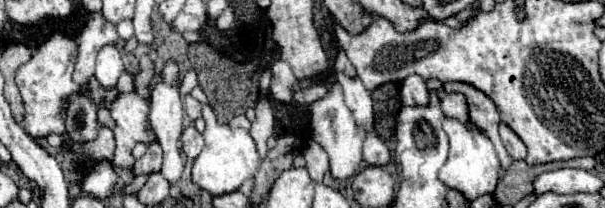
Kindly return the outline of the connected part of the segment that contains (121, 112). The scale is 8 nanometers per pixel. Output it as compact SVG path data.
M90 77L90 97L94 97L94 103L100 105L106 103L106 109L110 111L112 119L120 127L120 155L124 157L122 167L132 169L134 157L132 149L138 141L148 143L152 141L152 133L148 131L146 117L150 111L150 105L132 93L120 93L118 87L114 89L102 89L94 77Z

